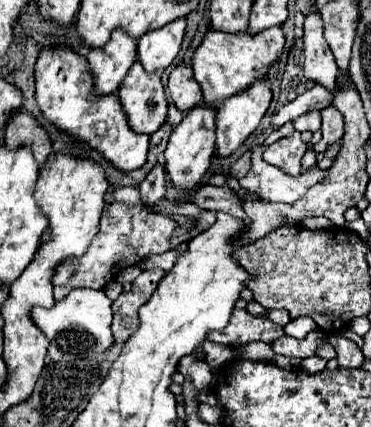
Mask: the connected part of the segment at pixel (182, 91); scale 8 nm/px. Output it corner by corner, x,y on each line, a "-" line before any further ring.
177,66
169,76
169,94
173,104
185,112
191,110
203,98
197,80
193,78
193,70
187,66

